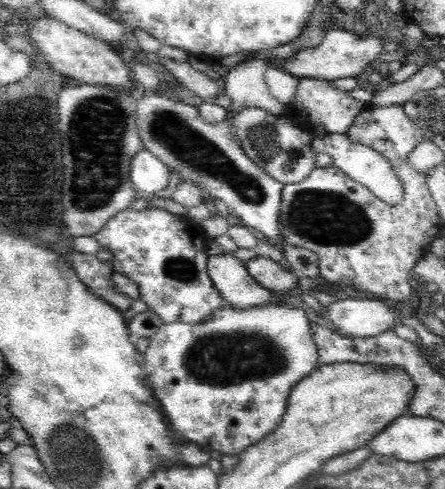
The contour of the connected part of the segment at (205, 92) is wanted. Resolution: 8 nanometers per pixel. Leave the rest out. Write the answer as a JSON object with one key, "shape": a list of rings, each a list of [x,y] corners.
{"shape":[[[159,55],[157,58],[159,58],[161,66],[169,70],[171,76],[185,86],[189,92],[193,92],[195,96],[200,96],[203,99],[213,98],[217,96],[219,92],[222,92],[222,89],[217,87],[217,83],[215,83],[213,79],[191,67],[187,60],[180,62],[167,57],[159,57]]]}

